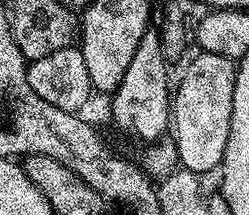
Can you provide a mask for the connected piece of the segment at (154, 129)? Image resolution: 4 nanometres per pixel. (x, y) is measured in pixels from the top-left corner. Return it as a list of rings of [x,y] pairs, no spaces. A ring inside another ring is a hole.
[[[149,29],[142,33],[142,41],[138,41],[138,50],[134,53],[134,61],[126,68],[126,77],[111,92],[112,119],[120,131],[141,139],[141,144],[152,145],[169,130],[170,127],[170,83],[168,87],[169,60],[162,53],[160,32]]]

